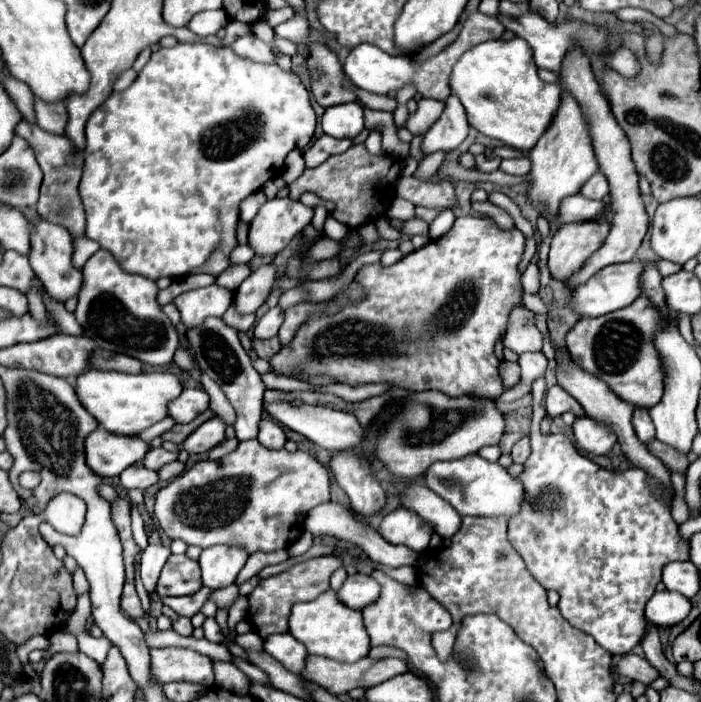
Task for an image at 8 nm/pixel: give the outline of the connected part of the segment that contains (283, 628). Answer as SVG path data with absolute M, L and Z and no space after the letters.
M316 556L316 558L308 558L304 562L298 562L298 564L290 566L288 570L284 570L284 572L280 572L276 576L262 578L258 582L258 586L254 588L254 592L248 596L246 620L252 626L252 630L260 638L268 638L272 634L284 634L284 632L288 632L290 608L296 602L314 600L322 592L326 592L330 588L330 576L340 566L342 566L342 558L340 556Z

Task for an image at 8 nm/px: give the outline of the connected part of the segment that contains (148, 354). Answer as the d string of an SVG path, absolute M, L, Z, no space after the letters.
M98 250L84 264L82 272L84 286L74 314L84 328L84 334L92 338L98 348L120 352L152 366L170 364L178 346L178 334L156 300L156 282L122 270L118 260L108 250Z

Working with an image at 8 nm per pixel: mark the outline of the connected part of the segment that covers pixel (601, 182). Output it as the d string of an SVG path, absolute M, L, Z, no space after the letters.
M596 172L586 184L584 184L584 190L580 190L582 196L586 198L592 198L592 200L604 200L608 196L608 182L604 178L602 172Z

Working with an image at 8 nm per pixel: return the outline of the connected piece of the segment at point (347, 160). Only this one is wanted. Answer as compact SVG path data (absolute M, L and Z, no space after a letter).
M356 144L312 170L306 168L304 174L290 184L290 198L298 198L302 192L314 192L322 200L330 200L336 204L334 218L338 222L350 228L358 228L386 214L388 206L396 198L396 182L400 176L402 160L398 156L374 156L364 148L364 144Z

